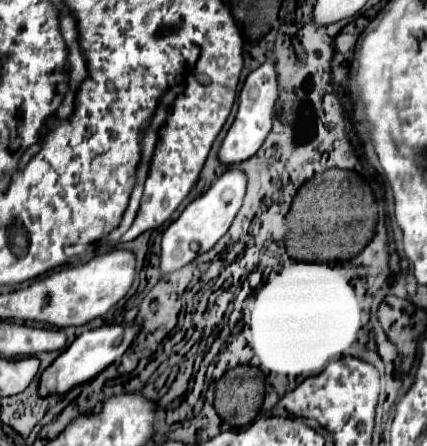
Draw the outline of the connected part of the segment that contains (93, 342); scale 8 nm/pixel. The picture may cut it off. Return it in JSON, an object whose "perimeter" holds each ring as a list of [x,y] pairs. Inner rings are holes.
{"perimeter":[[[103,325],[99,329],[91,329],[85,331],[83,335],[79,335],[69,349],[61,351],[61,355],[41,373],[39,379],[39,389],[37,395],[39,397],[49,397],[49,395],[63,395],[67,391],[71,391],[77,385],[83,385],[87,381],[91,381],[97,373],[101,373],[105,367],[109,367],[113,361],[121,359],[121,355],[129,349],[129,345],[133,343],[133,339],[137,337],[139,327],[135,325]]]}

